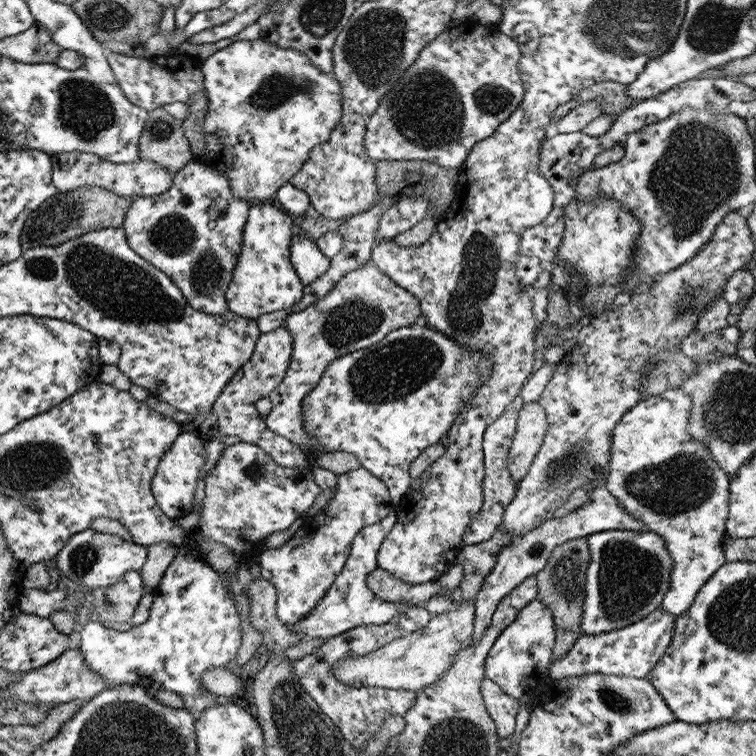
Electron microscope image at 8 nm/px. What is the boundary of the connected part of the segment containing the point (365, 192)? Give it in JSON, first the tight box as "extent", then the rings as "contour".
{"extent":[289,112,379,219],"contour":[[[342,112],[339,124],[332,130],[328,141],[317,145],[302,164],[302,169],[289,181],[292,186],[303,190],[310,197],[312,214],[331,219],[357,215],[370,208],[379,196],[375,182],[375,161],[371,159],[364,147],[367,118],[354,112]]]}

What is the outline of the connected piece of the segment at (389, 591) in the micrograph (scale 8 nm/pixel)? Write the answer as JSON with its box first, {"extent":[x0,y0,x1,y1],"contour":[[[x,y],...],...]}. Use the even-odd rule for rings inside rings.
{"extent":[366,566,442,606],"contour":[[[378,566],[366,574],[366,584],[379,600],[393,604],[407,603],[410,606],[424,604],[442,590],[433,580],[421,585],[406,584]]]}

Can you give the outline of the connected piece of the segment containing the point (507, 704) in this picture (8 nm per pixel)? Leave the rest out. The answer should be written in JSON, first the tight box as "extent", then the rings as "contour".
{"extent":[480,678,521,742],"contour":[[[486,678],[482,681],[480,692],[485,708],[497,727],[498,736],[514,742],[521,700],[514,696],[508,696],[496,682]]]}

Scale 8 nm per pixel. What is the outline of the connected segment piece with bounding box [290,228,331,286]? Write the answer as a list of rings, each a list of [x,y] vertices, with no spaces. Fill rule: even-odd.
[[[296,230],[292,237],[290,262],[304,286],[322,276],[330,266],[330,257],[324,255],[306,231]]]

